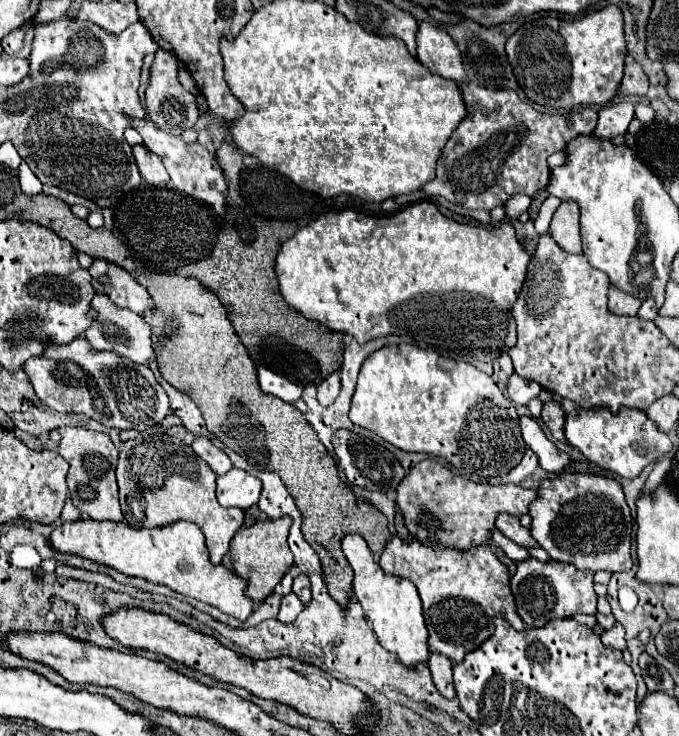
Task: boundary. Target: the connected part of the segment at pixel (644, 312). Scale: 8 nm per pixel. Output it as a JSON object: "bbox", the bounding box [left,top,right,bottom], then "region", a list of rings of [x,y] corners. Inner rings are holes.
{"bbox":[637,299,657,321],"region":[[[647,299],[647,301],[643,301],[643,305],[641,305],[641,309],[639,309],[639,313],[637,313],[641,319],[649,319],[649,321],[653,321],[655,317],[657,317],[657,307],[655,307],[655,299]]]}

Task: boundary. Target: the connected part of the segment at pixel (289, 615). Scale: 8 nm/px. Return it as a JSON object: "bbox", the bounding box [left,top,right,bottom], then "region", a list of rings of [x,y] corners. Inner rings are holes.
{"bbox":[279,593,305,623],"region":[[[289,593],[281,599],[281,609],[279,609],[279,621],[283,623],[293,623],[297,619],[297,615],[305,609],[303,601],[295,595],[295,593]]]}

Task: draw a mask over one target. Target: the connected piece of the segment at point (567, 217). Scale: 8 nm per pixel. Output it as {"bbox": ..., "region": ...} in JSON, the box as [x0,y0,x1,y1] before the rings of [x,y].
{"bbox":[551,203,581,253],"region":[[[561,203],[551,221],[551,237],[561,249],[581,253],[581,223],[575,203]]]}

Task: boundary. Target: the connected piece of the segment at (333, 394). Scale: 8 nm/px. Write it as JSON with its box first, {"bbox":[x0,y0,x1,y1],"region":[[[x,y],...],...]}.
{"bbox":[317,373,341,407],"region":[[[331,373],[331,375],[319,385],[317,401],[319,401],[323,407],[331,405],[331,403],[337,399],[339,389],[341,389],[341,383],[339,383],[339,381],[341,381],[341,379],[339,379],[339,373]]]}

